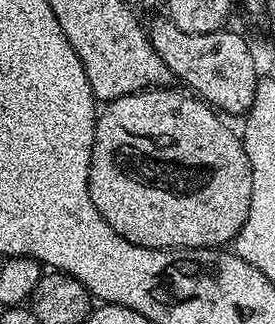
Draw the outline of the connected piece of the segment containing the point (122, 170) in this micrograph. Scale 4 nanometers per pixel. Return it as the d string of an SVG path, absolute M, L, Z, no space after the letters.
M175 86L146 88L141 92L119 97L108 103L103 109L98 113L95 122L95 141L89 166L89 198L93 198L93 206L97 206L97 214L101 214L101 218L105 218L105 222L109 222L109 226L113 226L113 230L117 230L117 234L121 234L121 238L125 238L137 246L146 248L219 248L230 245L249 214L249 202L253 194L253 174L249 166L249 158L245 154L242 139L237 135L236 129L234 132L226 124L228 121L206 100L201 100L190 91L180 90Z

